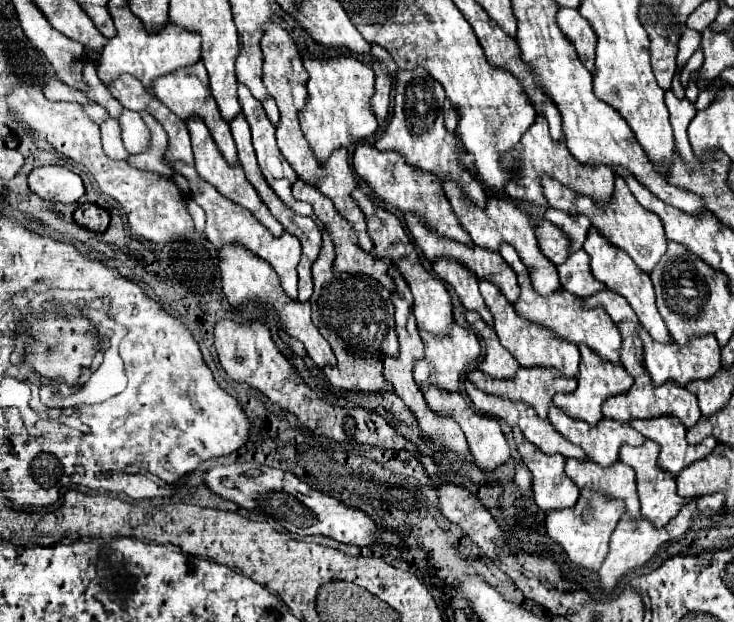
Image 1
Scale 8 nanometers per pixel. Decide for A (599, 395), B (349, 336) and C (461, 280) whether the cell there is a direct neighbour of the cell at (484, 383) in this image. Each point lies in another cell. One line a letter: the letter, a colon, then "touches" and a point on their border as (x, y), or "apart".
A: touches (566, 392)
B: apart
C: apart

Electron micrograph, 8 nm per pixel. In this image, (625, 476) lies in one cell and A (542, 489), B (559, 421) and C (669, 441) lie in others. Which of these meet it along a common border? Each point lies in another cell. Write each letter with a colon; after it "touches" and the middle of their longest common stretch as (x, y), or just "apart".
A: touches (568, 476)
B: touches (600, 464)
C: apart

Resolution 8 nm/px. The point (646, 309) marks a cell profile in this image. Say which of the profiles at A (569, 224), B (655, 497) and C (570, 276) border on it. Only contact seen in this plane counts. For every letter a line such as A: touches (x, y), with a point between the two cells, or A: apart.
A: touches (585, 237)
B: apart
C: touches (591, 269)

